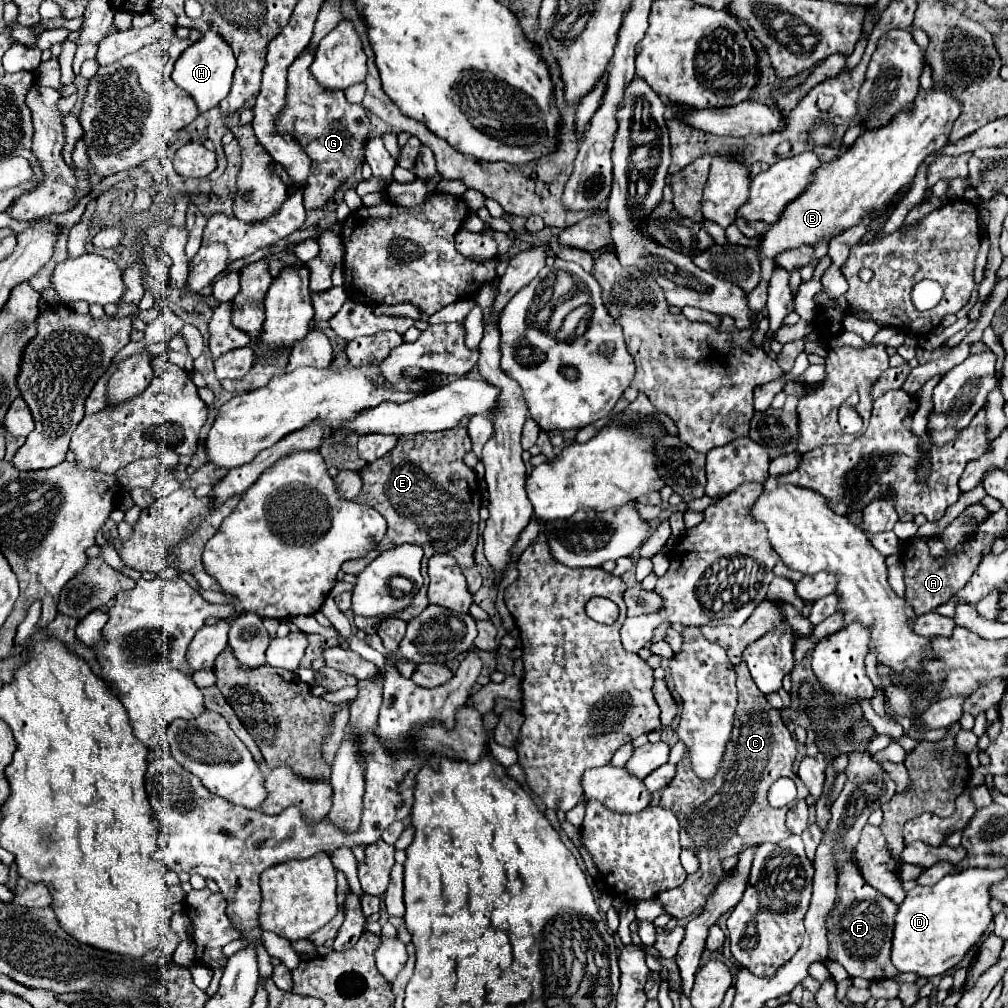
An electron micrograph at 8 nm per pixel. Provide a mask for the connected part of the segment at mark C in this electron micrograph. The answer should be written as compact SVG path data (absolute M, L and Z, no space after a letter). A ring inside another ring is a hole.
M744 661L736 665L736 675L736 725L724 753L724 767L712 783L702 783L692 773L690 761L684 755L684 759L676 767L672 783L662 791L660 797L660 807L668 807L680 819L682 843L686 843L688 849L696 851L700 859L698 871L688 875L680 887L672 891L662 891L658 895L666 913L670 915L694 915L704 909L704 903L712 897L716 885L730 875L730 871L722 867L726 851L744 851L744 847L758 845L756 839L770 839L772 843L776 843L792 835L784 825L786 813L792 805L774 809L766 799L766 793L776 779L794 779L798 785L798 799L806 799L809 795L798 775L792 771L792 763L796 757L796 741L784 727L778 709L774 709L752 683L750 671Z

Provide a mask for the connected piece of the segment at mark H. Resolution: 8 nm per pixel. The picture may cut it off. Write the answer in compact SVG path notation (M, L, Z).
M206 31L200 35L198 41L194 41L176 61L172 79L176 85L180 85L188 95L194 97L200 113L216 107L224 97L230 93L232 73L236 69L236 57L234 51L228 47L228 43L222 39L222 35L216 35L214 31Z

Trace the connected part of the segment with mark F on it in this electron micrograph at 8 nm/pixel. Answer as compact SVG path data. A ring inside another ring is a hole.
M850 859L838 877L838 897L836 905L828 915L828 943L830 943L830 961L840 963L850 977L864 977L870 981L886 979L898 971L890 963L890 941L894 929L894 913L898 905L880 895L876 889L868 887L860 871Z

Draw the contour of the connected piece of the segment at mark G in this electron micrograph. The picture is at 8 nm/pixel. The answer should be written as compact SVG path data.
M304 49L288 67L286 107L276 117L276 129L282 133L292 133L312 161L310 175L302 191L304 207L308 211L322 209L326 203L334 201L336 185L348 181L354 175L354 169L364 163L364 151L370 137L368 111L362 105L348 103L344 91L328 91L320 87L308 71L312 59L312 51Z

